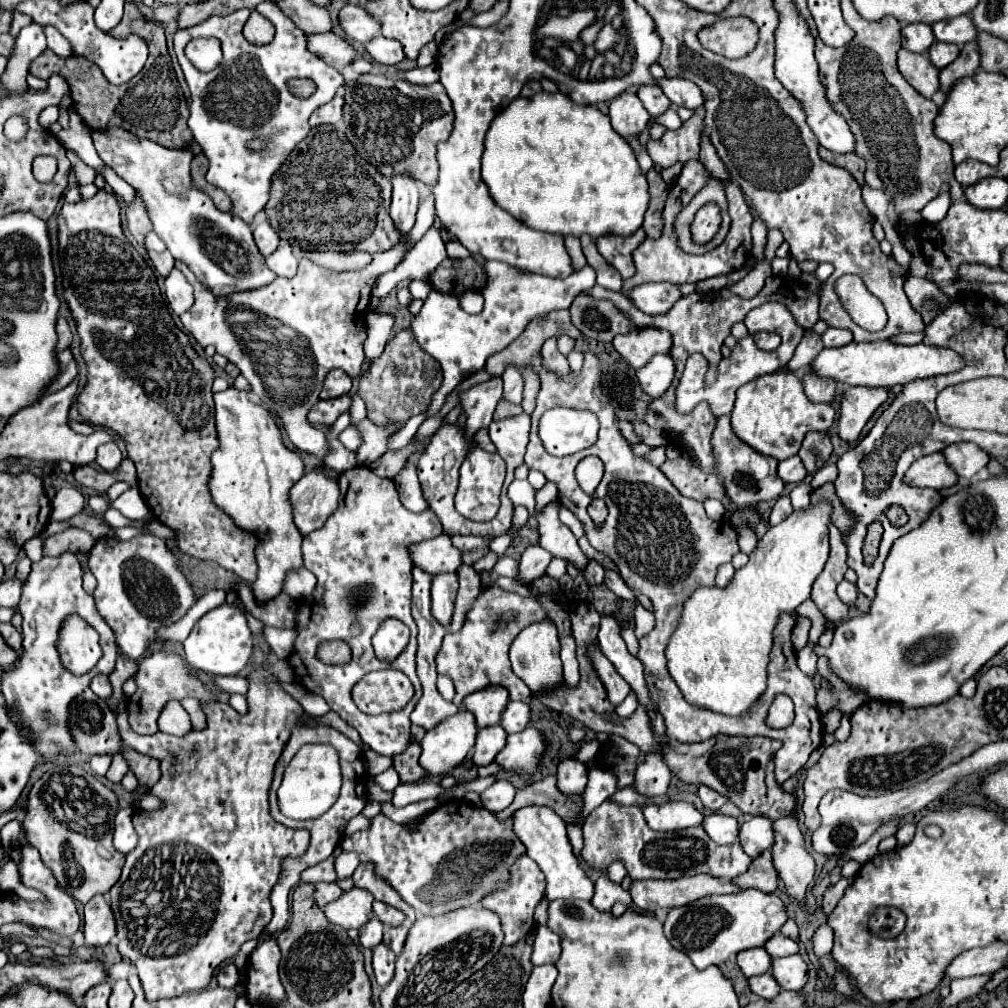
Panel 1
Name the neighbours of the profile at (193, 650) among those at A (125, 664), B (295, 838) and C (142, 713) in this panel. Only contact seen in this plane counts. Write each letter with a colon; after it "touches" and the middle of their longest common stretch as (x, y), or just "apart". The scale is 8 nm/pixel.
A: apart
B: touches (253, 652)
C: touches (186, 663)

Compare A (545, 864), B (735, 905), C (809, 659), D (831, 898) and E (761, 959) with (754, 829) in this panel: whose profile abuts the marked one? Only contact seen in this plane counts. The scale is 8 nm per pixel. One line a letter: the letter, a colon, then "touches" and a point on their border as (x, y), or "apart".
A: apart
B: apart
C: apart
D: apart
E: apart

